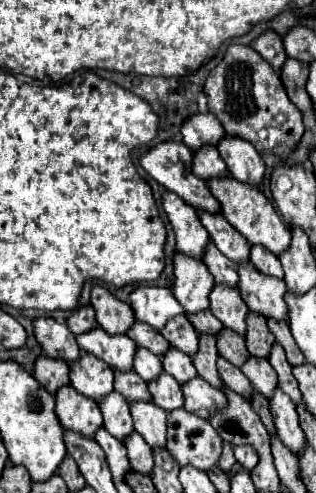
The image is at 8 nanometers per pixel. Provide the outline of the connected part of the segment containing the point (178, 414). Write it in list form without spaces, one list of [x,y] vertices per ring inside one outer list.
[[[178,408],[168,412],[166,450],[178,460],[180,466],[192,464],[206,472],[222,454],[222,438],[208,420]]]

